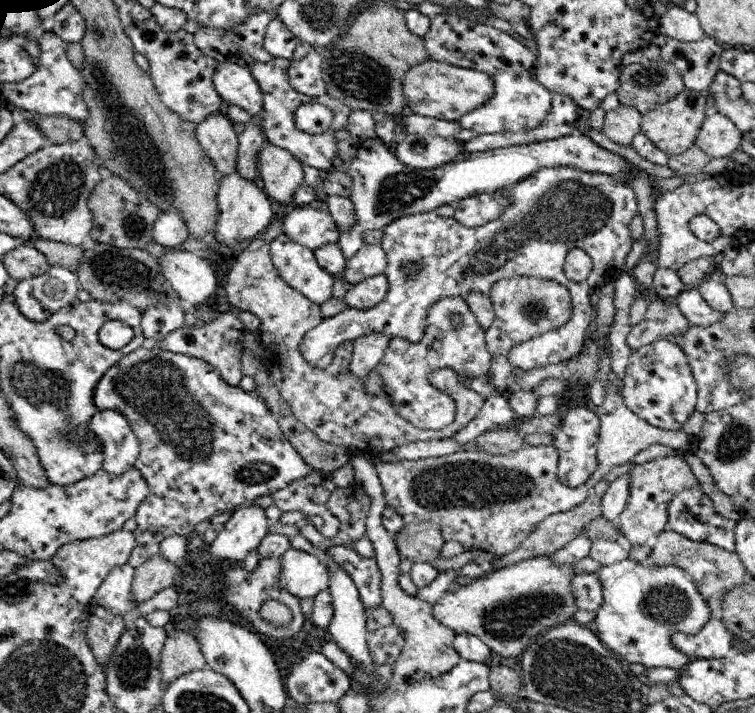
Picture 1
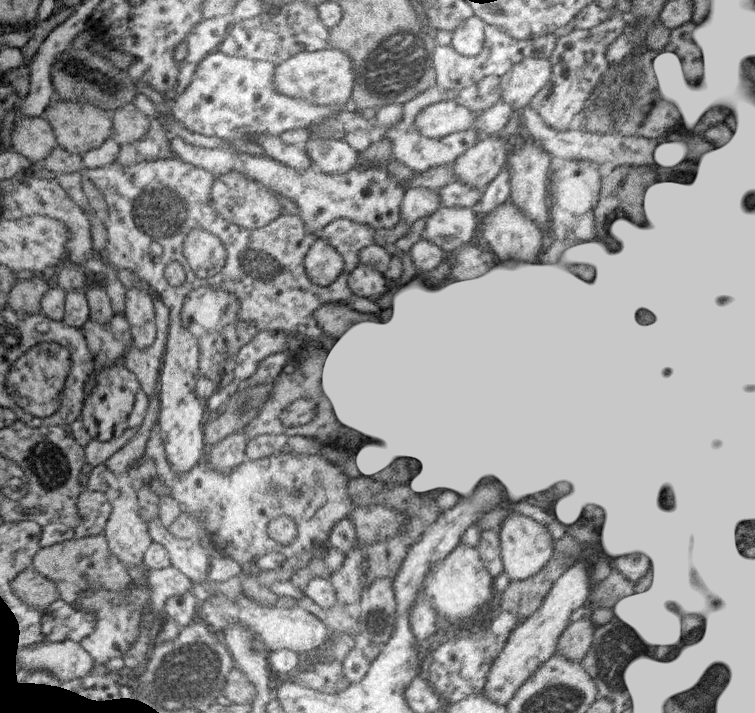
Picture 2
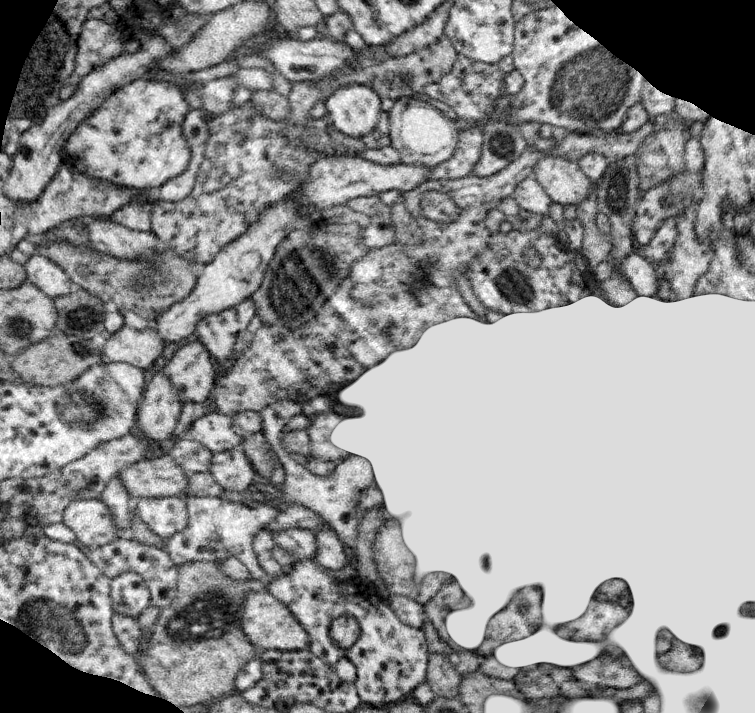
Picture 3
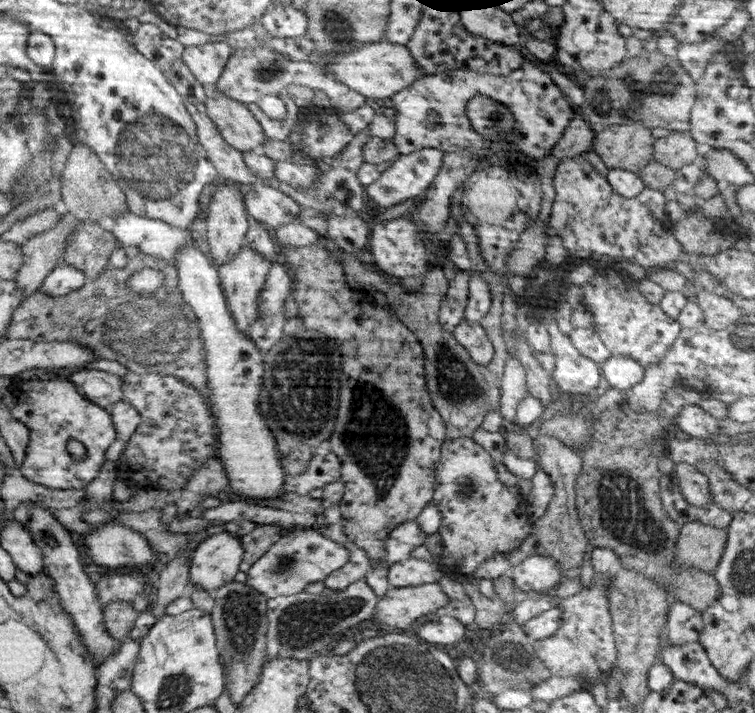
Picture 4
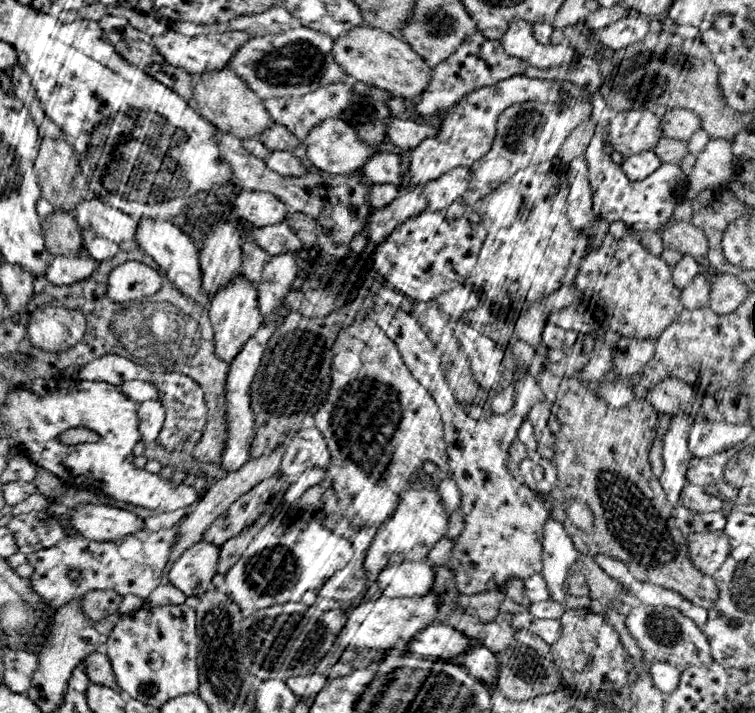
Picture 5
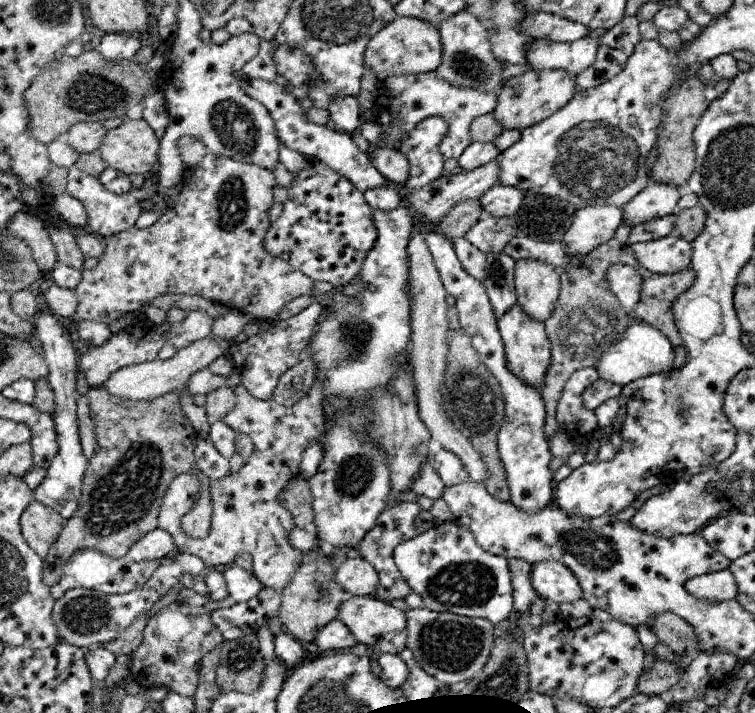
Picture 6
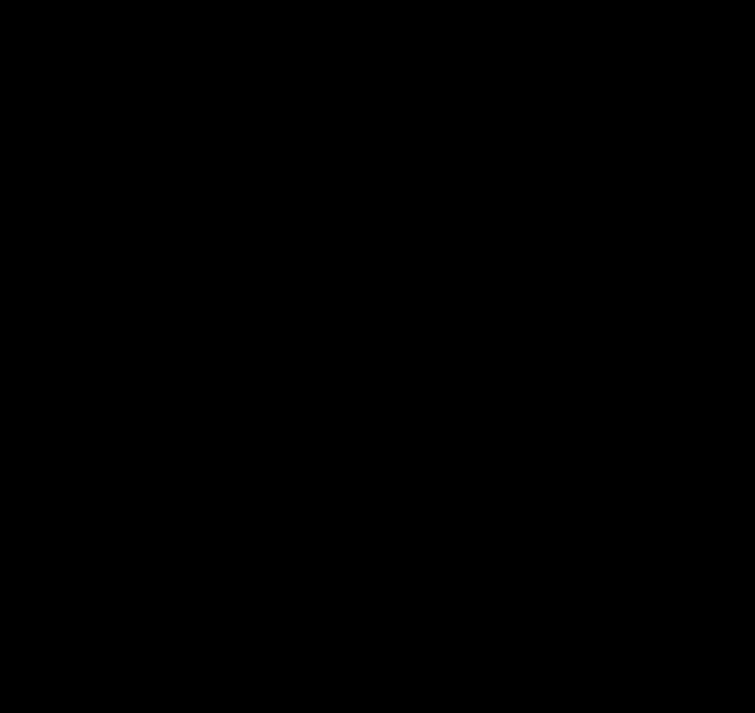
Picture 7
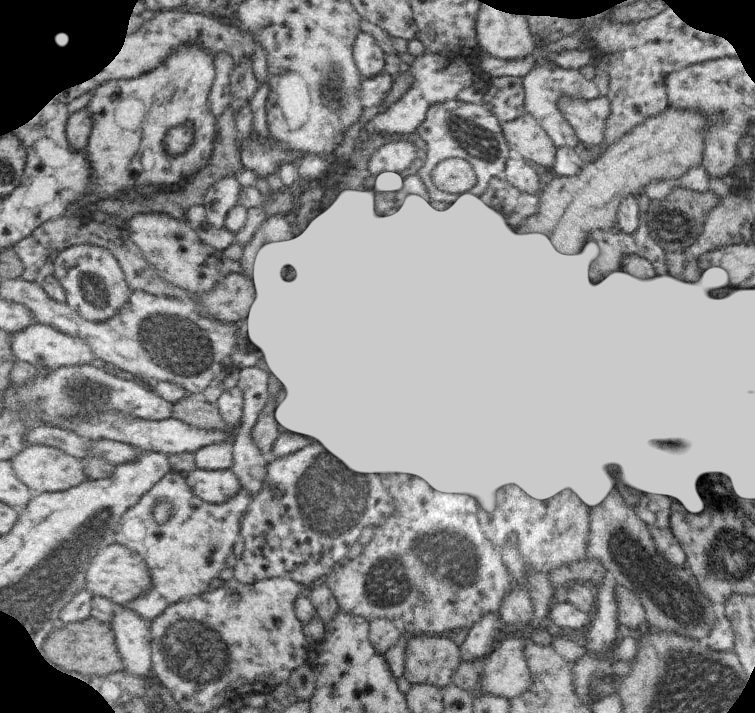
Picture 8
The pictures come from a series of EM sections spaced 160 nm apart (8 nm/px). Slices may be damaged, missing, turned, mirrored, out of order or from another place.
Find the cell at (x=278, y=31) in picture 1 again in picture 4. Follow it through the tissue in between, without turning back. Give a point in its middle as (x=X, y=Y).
(x=285, y=21)

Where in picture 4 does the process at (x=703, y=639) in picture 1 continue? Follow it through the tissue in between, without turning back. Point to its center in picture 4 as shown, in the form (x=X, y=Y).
(x=682, y=624)

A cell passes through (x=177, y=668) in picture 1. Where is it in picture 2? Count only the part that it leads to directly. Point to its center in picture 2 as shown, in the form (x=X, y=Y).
(x=576, y=640)

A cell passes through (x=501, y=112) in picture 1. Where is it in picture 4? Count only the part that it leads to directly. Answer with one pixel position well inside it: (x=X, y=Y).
(x=429, y=114)

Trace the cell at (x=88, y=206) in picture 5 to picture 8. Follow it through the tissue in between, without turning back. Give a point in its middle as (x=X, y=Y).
(x=5, y=314)

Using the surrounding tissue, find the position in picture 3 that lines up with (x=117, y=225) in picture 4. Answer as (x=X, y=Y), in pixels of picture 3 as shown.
(x=76, y=346)

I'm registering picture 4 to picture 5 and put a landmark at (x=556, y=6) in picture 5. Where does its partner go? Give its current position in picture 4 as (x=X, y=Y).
(x=534, y=7)

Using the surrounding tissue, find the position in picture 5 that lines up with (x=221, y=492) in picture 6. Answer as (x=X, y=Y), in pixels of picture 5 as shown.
(x=542, y=506)

